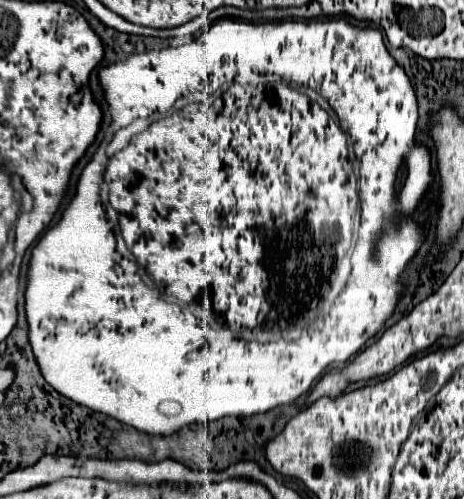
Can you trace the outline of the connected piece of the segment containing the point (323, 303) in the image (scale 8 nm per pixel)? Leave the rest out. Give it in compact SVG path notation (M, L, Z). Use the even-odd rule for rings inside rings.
M340 16L340 18L316 18L316 20L306 20L306 22L304 22L304 20L282 20L282 22L260 22L260 24L254 24L254 22L242 22L242 20L234 20L234 18L222 18L222 20L218 20L218 22L216 22L216 24L212 24L212 26L210 26L210 28L208 28L208 30L206 30L206 32L204 32L204 34L201 34L201 35L199 35L199 36L198 36L198 37L196 37L196 38L193 38L193 39L191 39L191 40L189 40L189 38L185 38L185 37L178 37L178 38L175 38L175 39L172 39L172 45L170 45L170 46L166 46L166 47L164 47L164 48L163 48L163 49L161 49L161 50L150 50L150 52L144 52L144 54L132 54L132 56L128 56L128 58L126 58L126 60L122 60L122 62L114 62L114 64L110 64L110 66L104 66L104 68L100 68L100 72L98 72L98 80L100 80L100 86L102 86L102 88L104 88L104 98L106 98L106 106L108 106L108 110L110 110L110 114L111 114L111 117L112 117L112 122L111 122L111 126L112 126L112 127L113 127L113 128L114 128L114 135L113 135L113 137L112 137L112 140L111 140L111 141L110 141L110 143L109 143L109 144L108 144L108 147L107 147L107 149L106 149L106 150L107 150L107 152L106 152L106 153L107 153L107 155L108 155L108 156L110 156L110 158L108 158L108 166L106 166L106 158L90 158L90 162L88 162L88 164L86 164L86 166L84 166L84 168L82 168L82 172L80 172L80 178L78 178L78 184L76 184L76 192L74 192L74 196L72 196L72 200L70 200L70 204L68 204L68 206L66 206L66 210L64 210L64 212L62 212L62 218L60 218L60 222L58 222L58 224L56 224L56 226L54 226L54 228L52 228L52 230L48 230L48 232L46 232L46 234L44 234L44 236L42 236L42 238L40 238L40 242L38 242L38 246L36 246L36 248L34 248L34 250L32 250L32 258L30 258L30 264L28 264L28 274L26 274L26 292L24 292L24 300L26 300L26 302L24 302L24 308L26 308L26 322L28 322L28 342L30 342L30 346L32 346L32 352L34 352L34 358L36 358L36 364L38 364L38 368L40 368L40 372L42 372L42 376L44 376L44 380L46 380L46 382L48 382L48 384L50 384L50 386L52 386L52 388L54 388L54 390L56 390L56 392L58 392L58 394L62 394L62 396L64 396L64 398L68 398L68 400L72 400L72 402L74 402L74 404L78 404L78 406L84 406L84 408L88 408L88 410L92 410L92 412L100 412L100 414L106 414L106 416L110 416L110 418L114 418L114 420L118 420L118 422L124 422L124 424L128 424L128 426L134 426L134 428L136 428L136 430L140 430L140 432L148 432L148 434L158 434L158 436L168 436L168 434L170 434L170 432L178 432L178 428L184 428L184 426L190 426L190 424L196 424L196 422L212 422L212 420L220 420L220 418L224 418L224 416L254 416L254 414L264 414L264 412L268 412L268 410L274 410L274 408L280 408L280 406L288 406L288 404L294 404L294 402L296 402L296 400L298 400L298 398L302 398L302 396L306 396L306 394L308 394L308 392L310 392L310 390L312 390L312 386L314 386L314 384L316 384L316 382L318 382L318 380L320 380L320 376L322 376L322 374L324 374L324 372L326 372L326 370L328 370L328 366L330 366L330 364L346 364L346 362L348 362L348 360L350 360L350 358L352 358L352 356L354 356L354 354L356 354L356 352L360 352L360 348L362 348L362 346L364 346L364 344L366 344L366 342L368 342L368 340L370 340L370 338L374 338L374 336L376 336L376 334L378 334L378 332L380 332L380 330L382 330L382 328L384 328L384 322L386 322L386 320L388 320L388 318L390 318L390 316L392 316L392 314L394 314L394 310L396 310L396 306L398 306L398 302L400 302L400 298L402 298L402 292L404 292L404 288L406 288L406 286L404 286L404 280L402 280L402 274L404 274L404 270L406 270L406 266L408 266L408 264L410 264L410 262L412 262L412 258L414 258L414 256L416 256L416 254L418 254L418 250L420 250L420 248L422 248L422 244L424 244L424 240L426 240L426 234L428 234L428 228L430 228L430 220L428 220L428 218L426 218L426 222L416 222L416 218L414 218L414 214L416 214L416 212L418 212L418 210L420 210L420 208L422 208L422 204L424 204L424 200L426 200L426 198L428 198L428 194L430 194L430 190L432 190L432 184L434 184L434 174L432 174L432 168L430 168L430 148L428 148L428 146L426 146L426 144L420 144L420 142L418 142L418 140L416 140L416 130L418 130L418 100L416 100L416 92L414 92L414 86L412 86L412 82L410 82L410 78L408 78L408 74L406 74L406 72L404 72L404 68L402 68L402 66L400 66L400 64L398 64L398 62L396 62L396 60L394 60L394 58L392 58L392 56L390 56L390 52L388 52L388 48L386 48L386 44L384 44L384 38L382 38L382 32L380 32L380 30L378 30L378 28L372 28L372 26L366 26L366 28L360 28L360 26L354 26L354 24L350 24L350 20L348 20L348 18L344 18L344 16ZM245 71L250 71L250 72L256 72L256 74L276 74L276 80L274 80L274 82L266 82L266 84L258 84L258 86L256 86L256 84L252 84L252 82L248 82L248 84L236 84L236 82L234 82L234 78L237 78L237 76L240 76L240 75L241 75L241 77L242 77L242 76L243 76L243 78L244 78L244 72L245 72ZM300 86L302 86L302 88L314 88L314 90L316 90L316 92L318 92L318 94L322 94L322 96L324 96L324 98L328 98L328 102L330 102L330 106L332 106L332 108L334 108L334 112L336 112L336 116L330 116L330 114L328 114L328 112L326 112L326 110L324 110L324 108L322 108L322 106L320 106L320 104L318 104L318 102L314 102L314 100L310 100L310 98L308 98L308 96L306 96L306 94L304 94L304 92L302 92L302 88L300 88ZM218 88L226 88L226 92L224 92L224 94L222 94L222 96L218 96L218 98L216 98L216 100L214 100L214 99L213 99L213 101L214 101L214 104L212 104L212 106L210 106L210 108L204 108L204 110L200 110L200 114L180 114L180 112L176 112L176 110L177 110L177 109L179 109L179 108L180 108L180 102L178 102L178 101L181 101L181 109L182 109L182 108L184 108L184 107L185 107L185 106L187 106L187 105L188 105L188 104L190 104L190 103L199 103L199 102L206 102L206 100L208 100L208 97L209 97L209 98L211 98L211 97L212 97L212 96L213 96L213 94L214 94L214 92L216 92L216 90L218 90ZM350 138L352 138L352 142L354 142L354 152L356 152L356 156L358 156L358 160L360 160L360 169L359 169L359 182L358 182L358 180L356 180L356 176L354 176L354 172L352 172L352 171L353 171L353 161L354 161L354 157L352 157L352 156L351 156L351 155L350 155L350 154L352 154L352 153L351 153L351 150L350 150L350 149L349 149L349 142L351 142L351 139L350 139ZM102 168L106 168L106 171L105 171L105 174L104 174L104 181L105 181L105 182L106 182L106 183L105 183L105 182L103 182L103 183L102 183L102 184L101 184L101 186L100 186L100 191L99 191L99 195L100 195L100 197L101 197L101 199L102 199L102 202L103 202L103 203L104 203L104 204L105 204L105 205L106 205L106 208L107 208L107 214L108 214L108 216L109 216L109 217L110 217L110 220L111 220L111 221L113 221L113 223L114 223L114 224L116 224L116 223L117 223L117 221L118 221L118 224L120 224L120 231L119 231L119 227L118 227L118 226L115 226L115 227L114 227L114 231L115 231L115 233L116 233L116 237L117 237L117 238L114 238L114 232L112 232L112 224L110 224L110 220L108 220L108 216L106 216L106 212L104 212L104 206L102 206L102 204L100 204L100 198L98 198L98 184L100 184L100 180L102 180ZM356 216L359 216L359 218L360 218L360 216L362 216L362 218L360 218L360 224L359 224L359 225L358 225L358 230L356 230L356 231L354 231L354 228L353 228L353 239L352 239L352 224L354 224L354 221L355 221L355 219L356 219ZM116 250L117 250L117 251L118 251L118 252L119 252L119 253L120 253L120 254L121 254L121 255L122 255L122 256L123 256L123 257L127 257L127 258L129 258L129 257L131 257L131 254L130 254L130 252L142 252L142 260L148 260L148 262L140 262L140 264L142 264L142 268L146 268L146 272L148 272L148 276L150 276L150 278L152 278L152 282L154 282L154 284L156 284L156 290L152 290L152 288L148 288L148 286L146 286L146 284L144 284L144 282L142 282L142 278L140 278L140 276L138 276L138 268L136 268L136 264L134 264L134 262L130 262L130 260L126 260L126 258L122 258L122 256L120 256L120 254L118 254L118 252L116 252ZM160 292L162 292L162 294L168 294L168 298L182 298L182 300L172 300L172 302L164 302L164 300L160 300ZM284 330L300 330L300 336L296 336L296 338L294 338L294 336L292 336L292 338L288 338L288 336L286 336L286 332L284 332Z

